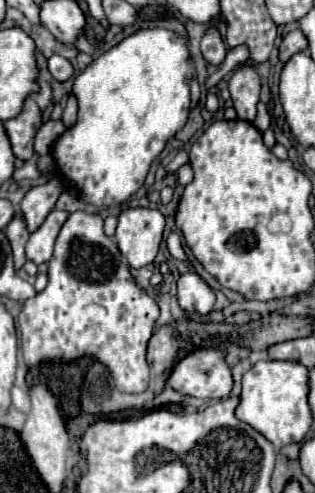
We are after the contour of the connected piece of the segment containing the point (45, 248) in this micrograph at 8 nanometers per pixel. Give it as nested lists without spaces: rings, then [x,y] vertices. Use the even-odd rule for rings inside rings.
[[[53,209],[47,215],[43,225],[35,233],[31,233],[31,237],[29,237],[29,243],[27,243],[27,249],[25,249],[27,259],[31,259],[39,265],[39,263],[45,263],[53,257],[55,239],[57,239],[59,229],[63,227],[67,217],[69,217],[67,211],[57,211],[57,209]]]

